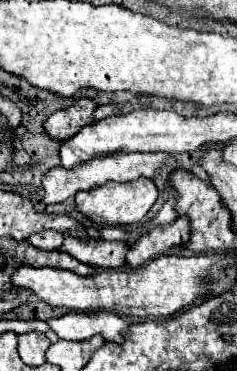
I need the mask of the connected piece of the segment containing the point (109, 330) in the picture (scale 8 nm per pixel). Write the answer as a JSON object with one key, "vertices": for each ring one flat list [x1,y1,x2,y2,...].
{"vertices":[[111,311,97,313,69,313,47,321,49,327,65,341,85,341,93,335,103,335,107,341,121,345,131,327,131,319,113,315]]}

